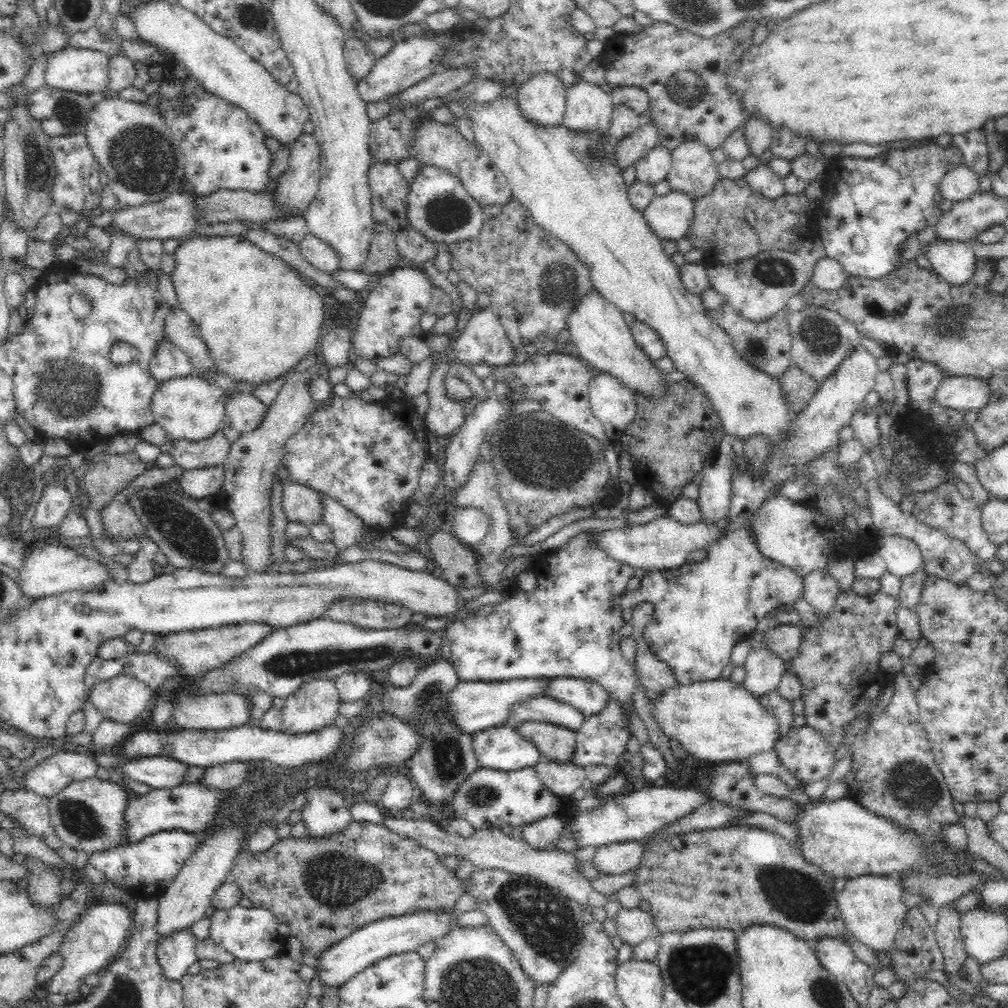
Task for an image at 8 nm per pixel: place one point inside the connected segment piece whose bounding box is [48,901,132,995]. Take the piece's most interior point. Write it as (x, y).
(94, 940)

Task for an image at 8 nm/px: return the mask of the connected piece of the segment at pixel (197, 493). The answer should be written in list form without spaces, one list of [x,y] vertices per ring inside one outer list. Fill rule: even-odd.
[[[221,466],[184,470],[184,474],[179,478],[183,494],[196,501],[206,496],[216,497],[222,482],[224,482],[224,471]]]

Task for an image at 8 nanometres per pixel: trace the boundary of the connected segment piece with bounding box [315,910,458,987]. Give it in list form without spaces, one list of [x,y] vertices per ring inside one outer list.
[[[412,912],[404,916],[386,917],[371,921],[362,928],[357,928],[351,935],[331,944],[318,956],[315,968],[316,976],[324,986],[341,987],[358,972],[372,966],[377,960],[390,955],[414,953],[421,944],[439,941],[455,924],[456,913],[453,912]]]

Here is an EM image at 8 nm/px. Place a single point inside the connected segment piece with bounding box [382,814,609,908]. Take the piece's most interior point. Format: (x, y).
(486, 848)

